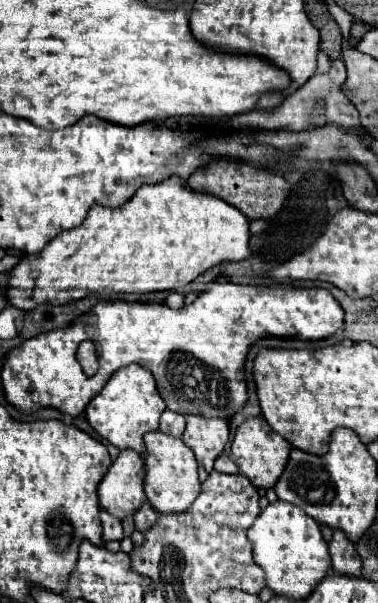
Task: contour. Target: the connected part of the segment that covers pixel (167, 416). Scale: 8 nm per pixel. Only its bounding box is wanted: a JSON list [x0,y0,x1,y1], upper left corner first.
[160,409,186,437]

